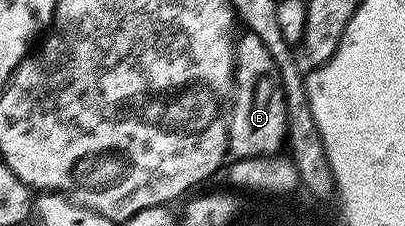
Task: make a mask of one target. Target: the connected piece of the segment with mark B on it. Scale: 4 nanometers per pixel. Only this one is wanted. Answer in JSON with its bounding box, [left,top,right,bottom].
[229,31,287,160]

